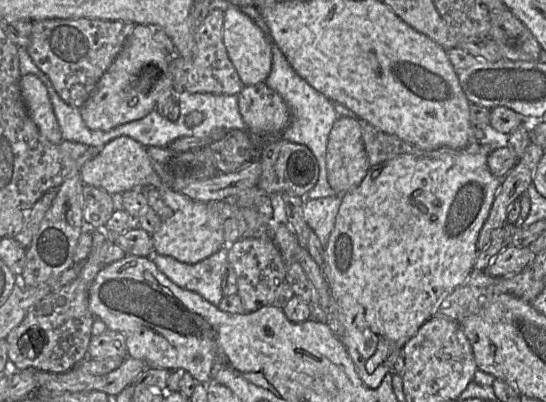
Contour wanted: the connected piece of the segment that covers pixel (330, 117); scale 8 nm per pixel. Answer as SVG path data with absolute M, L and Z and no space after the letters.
M272 40L271 52L272 68L265 83L282 97L291 113L291 122L281 133L281 137L283 140L305 145L312 152L318 164L319 174L316 184L300 198L302 198L302 202L304 202L310 199L337 196L328 182L326 166L328 137L333 124L338 118L338 114L333 108L333 103L322 93L310 86L295 72L282 51L272 42Z

